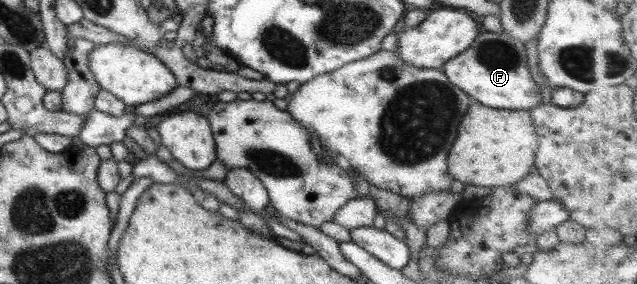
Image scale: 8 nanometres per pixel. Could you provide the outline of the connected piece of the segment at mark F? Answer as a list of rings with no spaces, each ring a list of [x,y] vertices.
[[[481,29],[466,50],[444,62],[442,72],[453,86],[487,108],[529,111],[541,105],[539,86],[526,67],[524,44],[507,33],[498,34]]]

